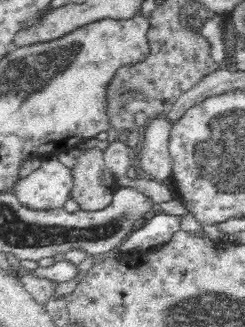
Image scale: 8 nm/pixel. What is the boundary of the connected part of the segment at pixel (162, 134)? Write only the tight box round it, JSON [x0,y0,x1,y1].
[136,116,173,182]

